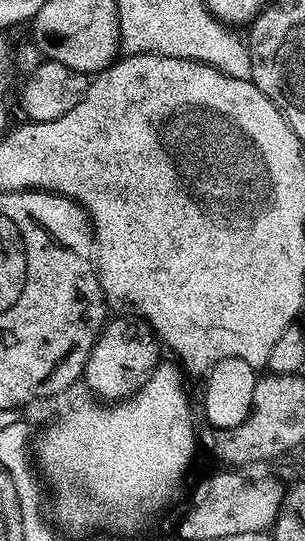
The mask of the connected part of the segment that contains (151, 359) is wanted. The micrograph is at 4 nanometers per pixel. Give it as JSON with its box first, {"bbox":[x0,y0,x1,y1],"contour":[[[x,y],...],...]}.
{"bbox":[83,318,159,401],"contour":[[[110,318],[102,327],[101,334],[98,335],[89,354],[83,383],[90,387],[86,387],[90,392],[104,400],[120,401],[131,395],[149,378],[150,371],[159,362],[159,356],[157,356],[159,340],[153,334],[152,327],[143,318],[134,318]]]}

